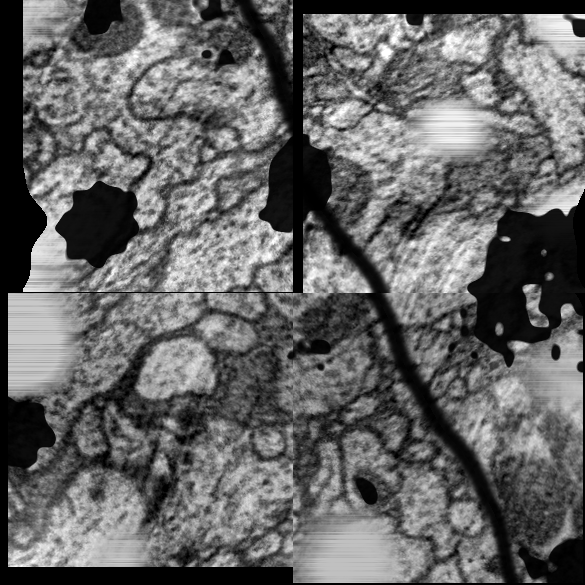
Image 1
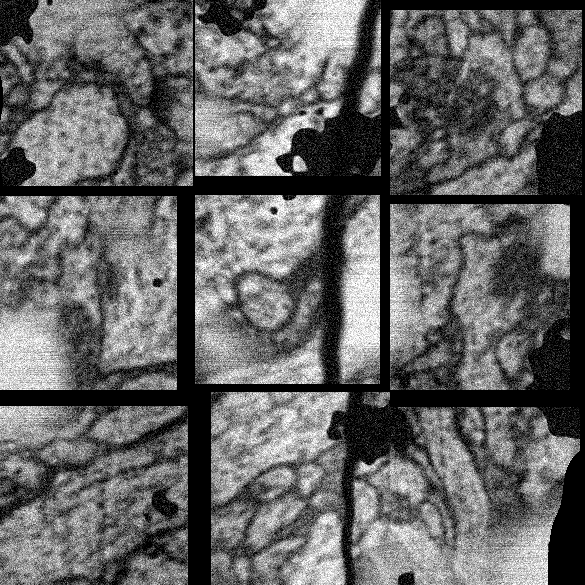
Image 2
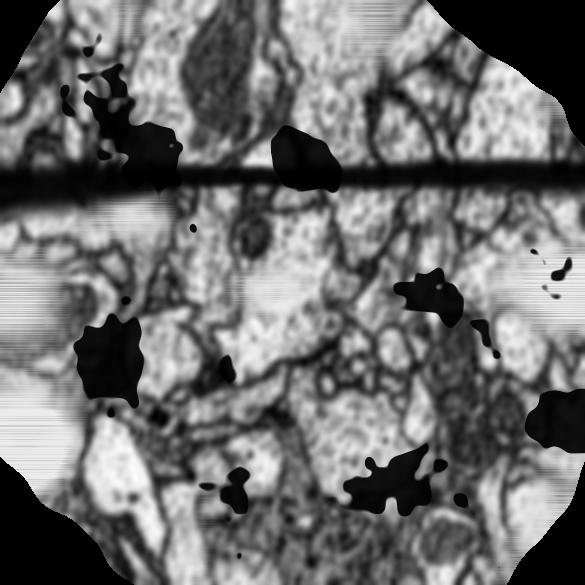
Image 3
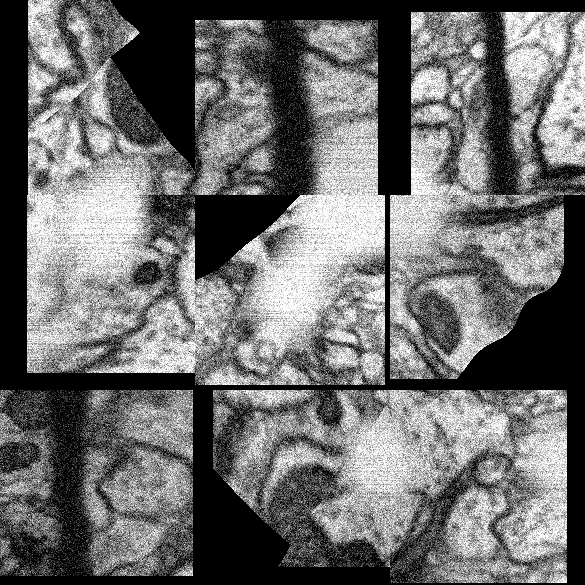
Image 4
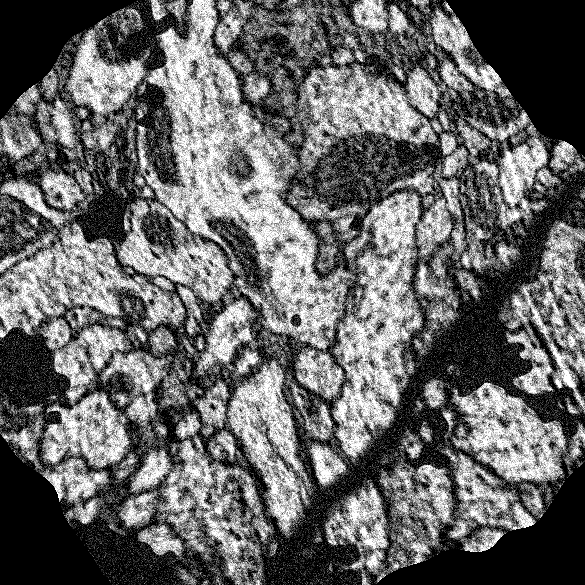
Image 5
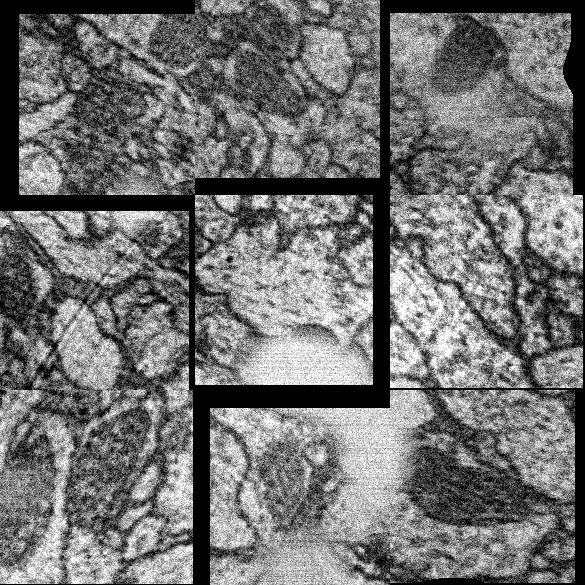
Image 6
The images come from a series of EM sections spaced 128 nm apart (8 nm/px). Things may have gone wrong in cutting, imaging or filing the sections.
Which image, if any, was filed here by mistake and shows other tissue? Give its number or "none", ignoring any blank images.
4

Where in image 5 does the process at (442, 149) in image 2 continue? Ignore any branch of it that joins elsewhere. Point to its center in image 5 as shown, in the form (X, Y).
(256, 88)

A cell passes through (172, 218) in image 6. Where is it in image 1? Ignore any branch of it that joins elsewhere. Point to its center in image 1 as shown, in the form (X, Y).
(461, 270)

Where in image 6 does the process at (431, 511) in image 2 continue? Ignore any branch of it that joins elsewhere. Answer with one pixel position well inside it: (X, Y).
(142, 541)

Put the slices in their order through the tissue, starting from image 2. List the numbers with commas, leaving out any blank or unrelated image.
2, 5, 1, 3, 6

